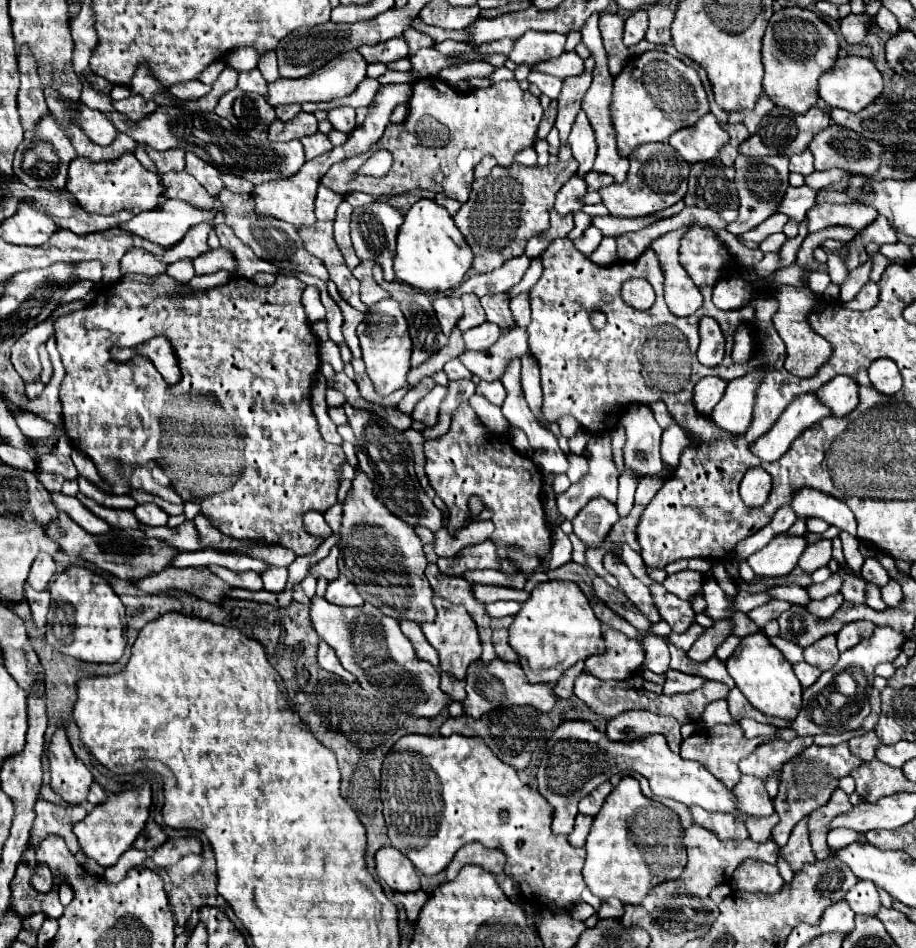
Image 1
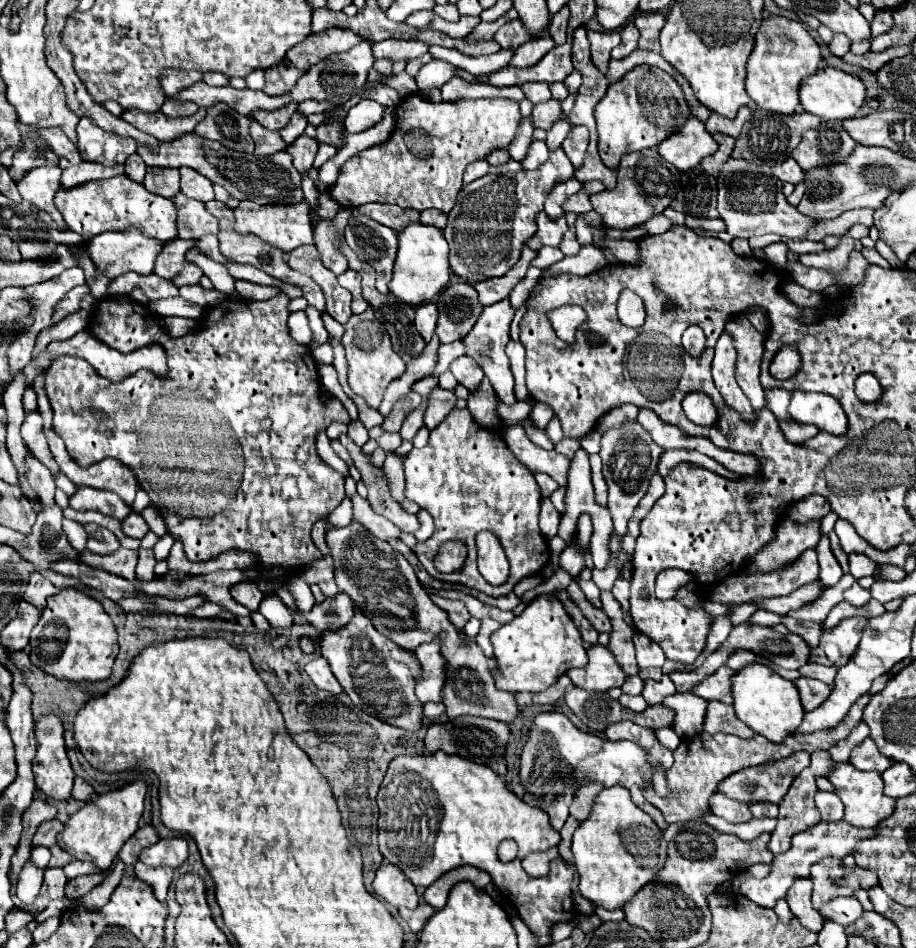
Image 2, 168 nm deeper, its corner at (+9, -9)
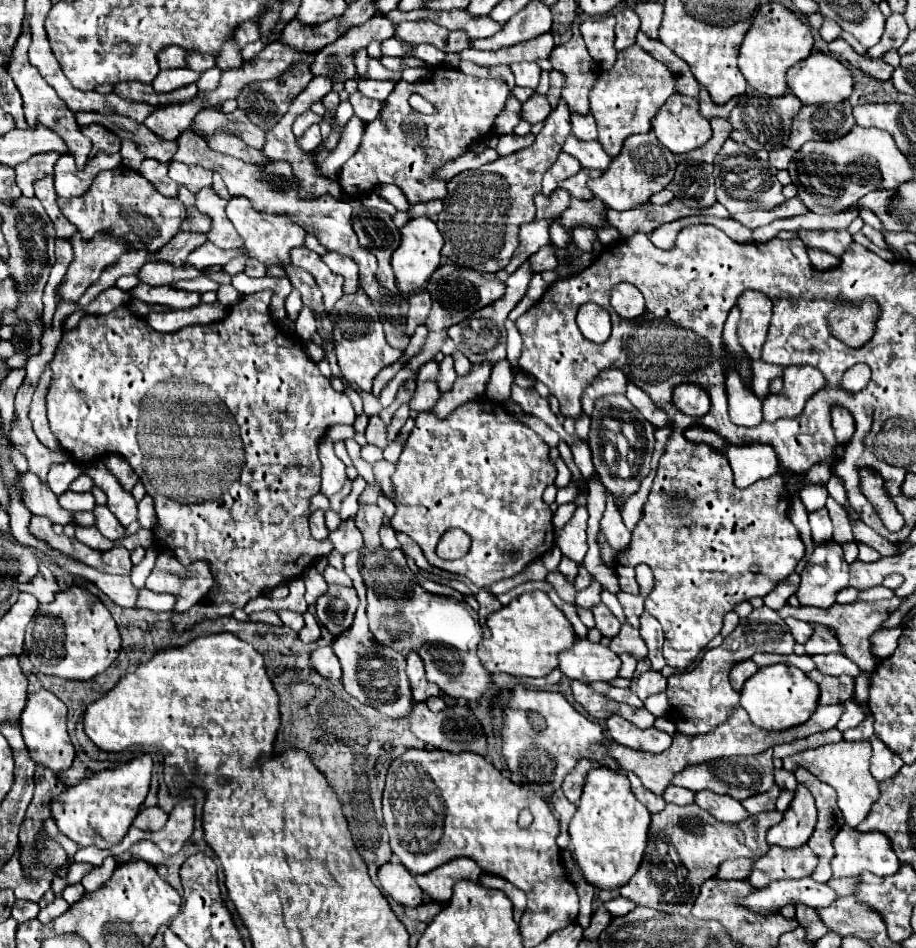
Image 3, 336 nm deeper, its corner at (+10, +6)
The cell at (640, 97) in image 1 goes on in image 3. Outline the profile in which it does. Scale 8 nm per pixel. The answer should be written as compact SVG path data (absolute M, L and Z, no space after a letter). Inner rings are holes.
M631 45L625 51L619 51L617 63L609 73L601 73L595 81L593 89L589 91L591 101L591 113L599 127L599 143L603 149L615 157L619 155L623 141L629 135L635 133L647 133L651 129L653 113L675 93L673 89L673 75L665 65L659 65L659 61L653 61L649 53L645 53L641 47Z

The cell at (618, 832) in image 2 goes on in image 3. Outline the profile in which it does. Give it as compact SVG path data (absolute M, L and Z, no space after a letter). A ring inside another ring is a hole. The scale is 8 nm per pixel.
M605 765L589 771L577 813L569 823L571 845L583 877L597 889L617 889L625 885L641 863L647 847L649 821L651 813L635 799L625 773L613 771Z

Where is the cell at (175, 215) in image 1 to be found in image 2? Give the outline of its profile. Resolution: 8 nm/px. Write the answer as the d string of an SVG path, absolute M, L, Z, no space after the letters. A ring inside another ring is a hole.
M130 226L122 232L102 232L86 244L86 252L94 256L94 264L98 264L98 268L102 268L102 272L106 272L112 280L128 270L134 270L138 274L154 272L154 262L156 256L162 252L162 248L164 248L162 240L144 236L136 226Z

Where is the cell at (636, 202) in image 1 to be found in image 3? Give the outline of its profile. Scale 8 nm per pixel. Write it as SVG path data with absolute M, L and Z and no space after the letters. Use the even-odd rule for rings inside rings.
M653 133L631 135L623 143L623 151L617 157L613 157L611 165L603 171L603 175L599 179L589 181L589 189L593 191L595 197L605 201L609 209L617 211L635 209L647 203L653 193L665 189L665 185L673 179L675 167L677 167L675 155L669 153L669 149L665 149L665 145L661 145L657 137L653 137Z

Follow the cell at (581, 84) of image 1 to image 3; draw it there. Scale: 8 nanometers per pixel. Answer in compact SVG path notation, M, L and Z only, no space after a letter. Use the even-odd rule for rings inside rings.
M533 93L533 97L531 97L527 103L523 103L521 119L533 125L533 123L543 121L543 119L549 115L549 111L551 111L551 105L549 105L547 97L545 97L545 95Z

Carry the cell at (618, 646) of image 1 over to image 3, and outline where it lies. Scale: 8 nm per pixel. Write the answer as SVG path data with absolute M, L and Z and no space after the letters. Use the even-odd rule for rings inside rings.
M579 639L567 651L559 653L559 671L569 679L579 679L583 683L611 681L617 677L621 661L601 643L591 643L589 639Z

